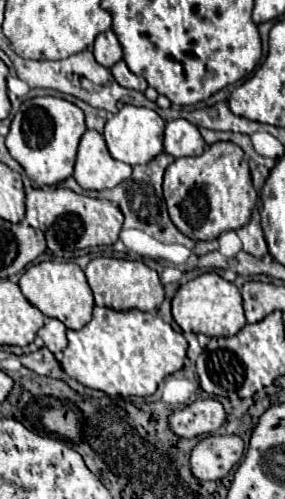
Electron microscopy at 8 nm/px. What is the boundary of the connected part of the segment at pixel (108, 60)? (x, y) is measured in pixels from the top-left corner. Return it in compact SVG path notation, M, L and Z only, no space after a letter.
M113 30L101 32L101 34L95 38L93 56L95 56L95 60L97 60L101 66L105 66L105 68L111 68L115 62L119 62L119 60L123 58L121 44L119 44L117 36L113 34Z

